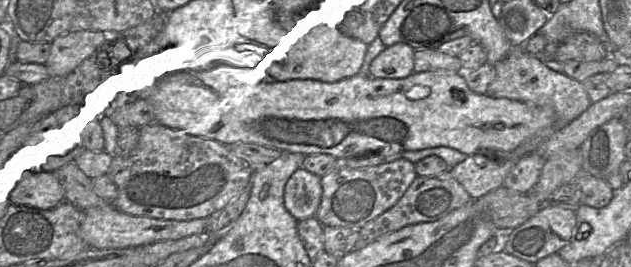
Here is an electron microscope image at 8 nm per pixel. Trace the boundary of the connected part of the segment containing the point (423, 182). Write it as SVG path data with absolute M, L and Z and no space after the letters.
M449 171L430 177L417 175L404 195L393 207L375 219L368 221L359 229L359 238L354 246L354 250L362 249L379 237L400 230L403 227L437 221L453 210L472 203L472 201L471 196L452 177Z

